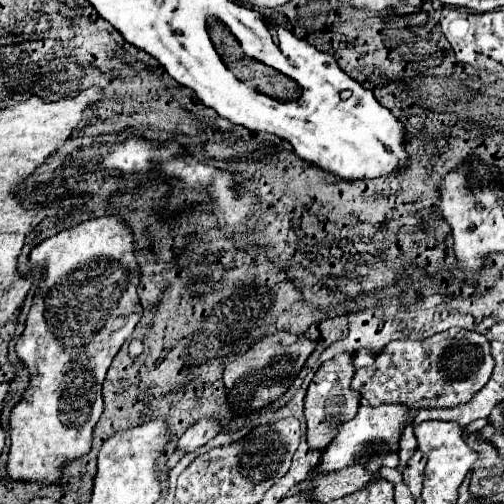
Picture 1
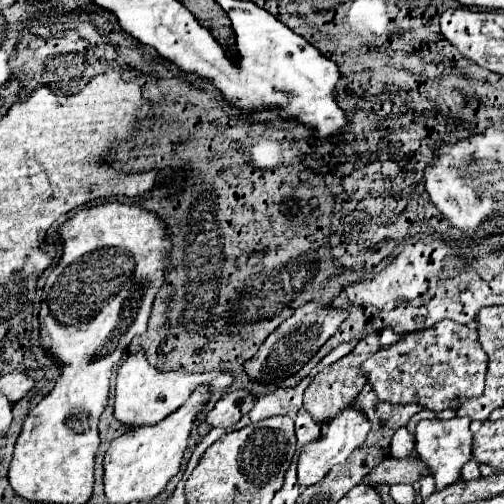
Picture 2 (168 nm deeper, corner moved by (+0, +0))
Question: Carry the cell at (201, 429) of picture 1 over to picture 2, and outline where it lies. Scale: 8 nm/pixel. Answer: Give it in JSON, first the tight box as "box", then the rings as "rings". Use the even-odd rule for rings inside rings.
{"box":[205,391,255,427],"rings":[[[233,391],[225,393],[217,405],[207,413],[205,423],[211,427],[231,427],[235,425],[251,407],[255,405],[255,399],[247,391]]]}

